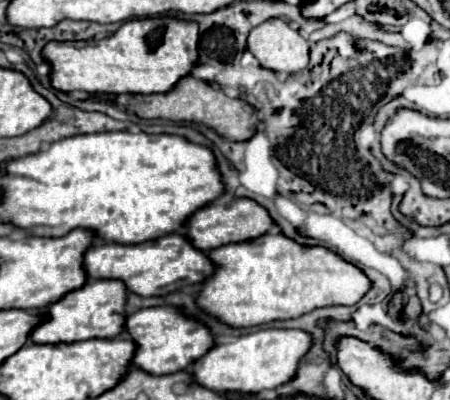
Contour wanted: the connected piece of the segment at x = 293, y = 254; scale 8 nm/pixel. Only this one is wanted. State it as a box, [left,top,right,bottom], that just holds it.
[195,227,371,327]

